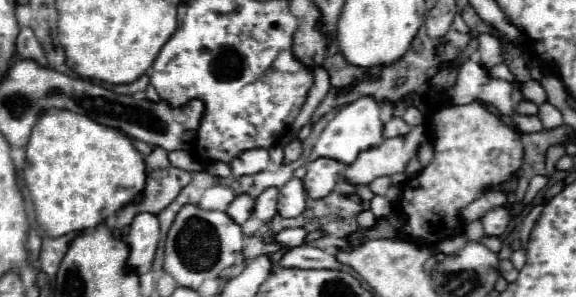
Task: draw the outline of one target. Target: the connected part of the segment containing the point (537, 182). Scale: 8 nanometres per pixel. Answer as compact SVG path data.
M535 176L531 182L529 182L529 190L527 190L527 194L525 194L525 204L529 204L533 198L535 198L535 194L541 190L541 188L545 188L545 184L549 182L549 178L547 176Z

